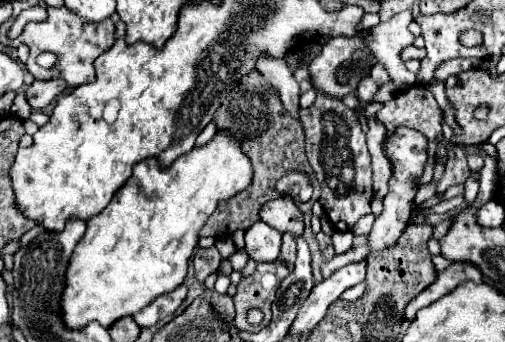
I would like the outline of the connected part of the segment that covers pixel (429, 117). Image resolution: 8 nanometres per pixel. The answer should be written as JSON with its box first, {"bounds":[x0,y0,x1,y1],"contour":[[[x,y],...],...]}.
{"bounds":[376,84,442,184],"contour":[[[414,84],[412,88],[398,92],[390,102],[386,102],[378,110],[376,116],[386,126],[388,134],[392,134],[396,126],[408,126],[408,128],[422,132],[430,140],[430,162],[428,162],[428,168],[424,170],[424,176],[420,178],[422,184],[428,184],[432,180],[432,170],[436,164],[434,136],[438,132],[442,132],[440,108],[434,100],[432,92],[428,92],[428,88],[422,84]]]}

